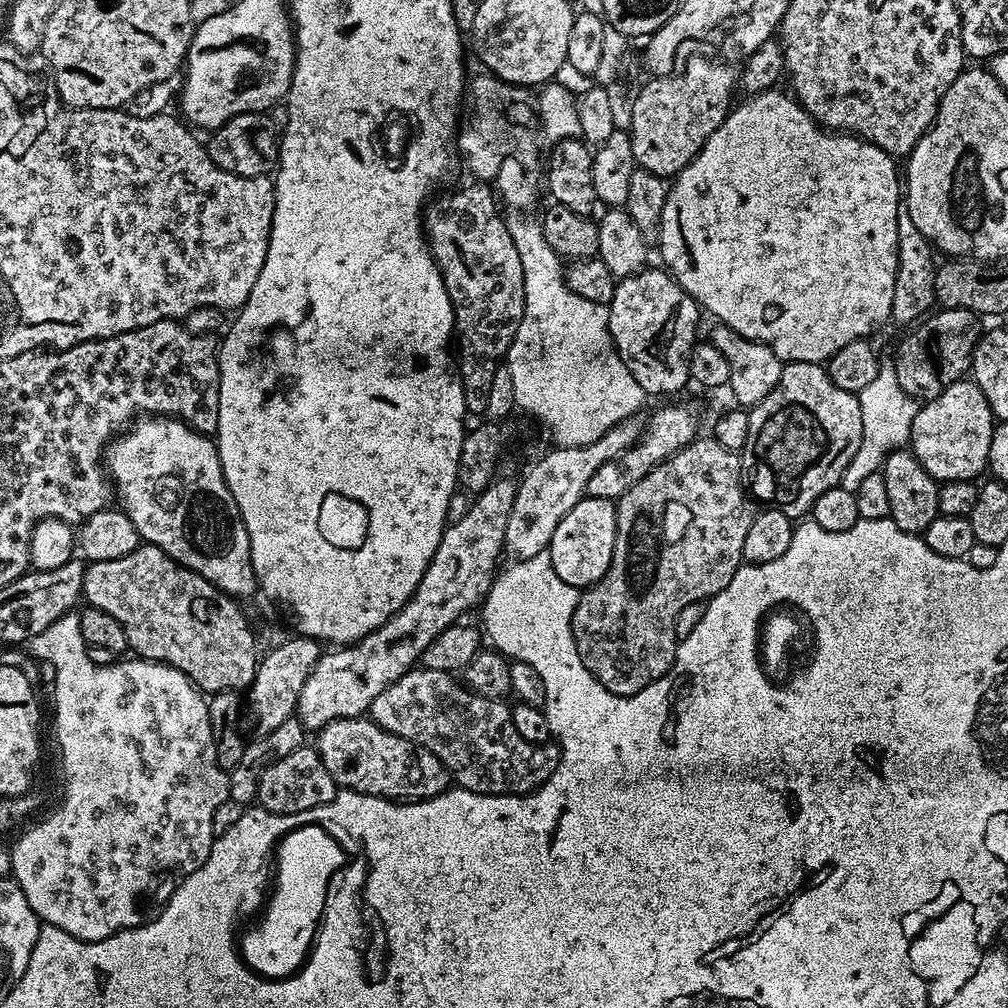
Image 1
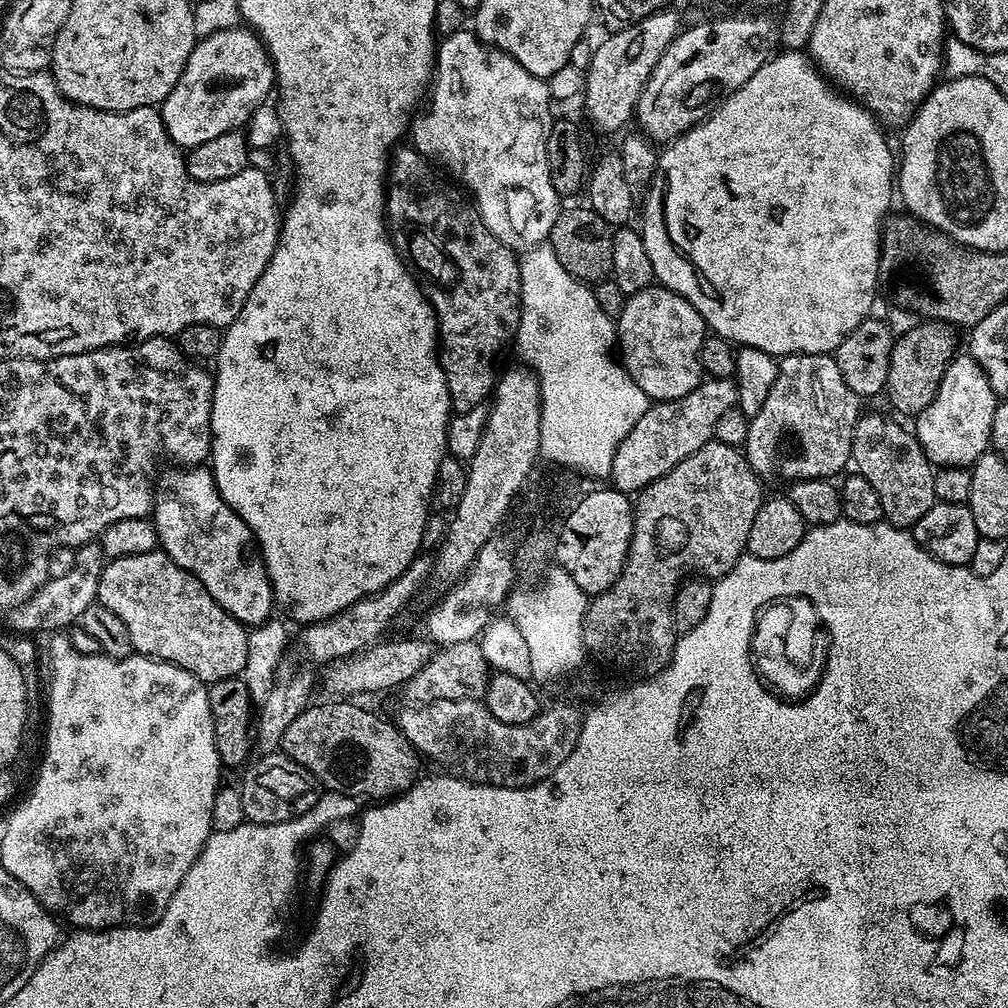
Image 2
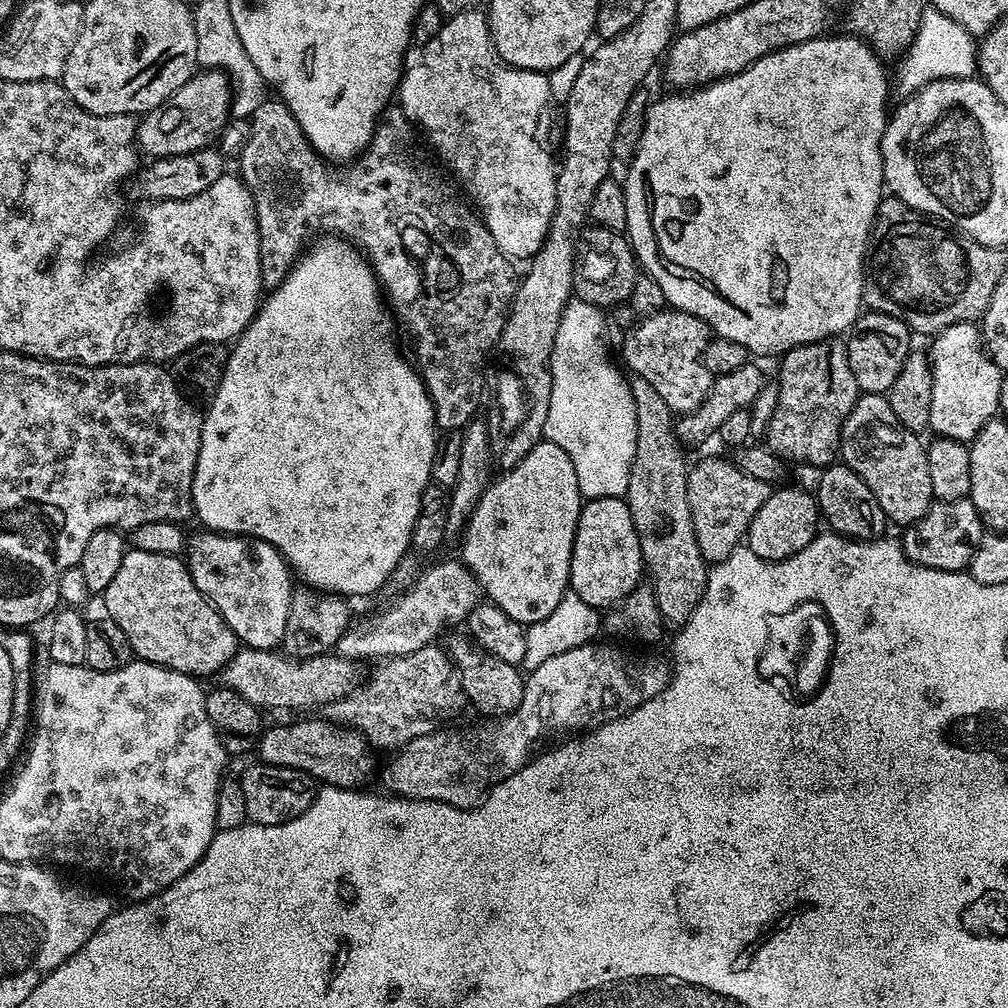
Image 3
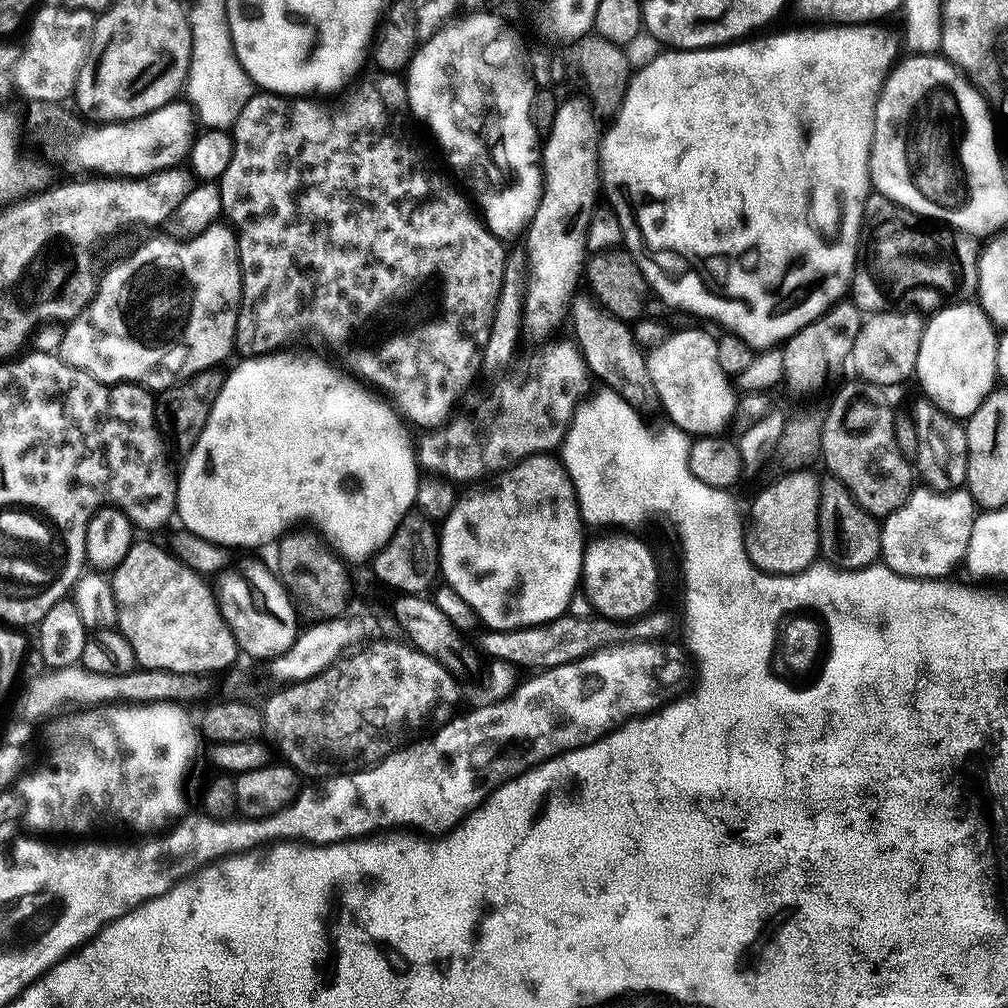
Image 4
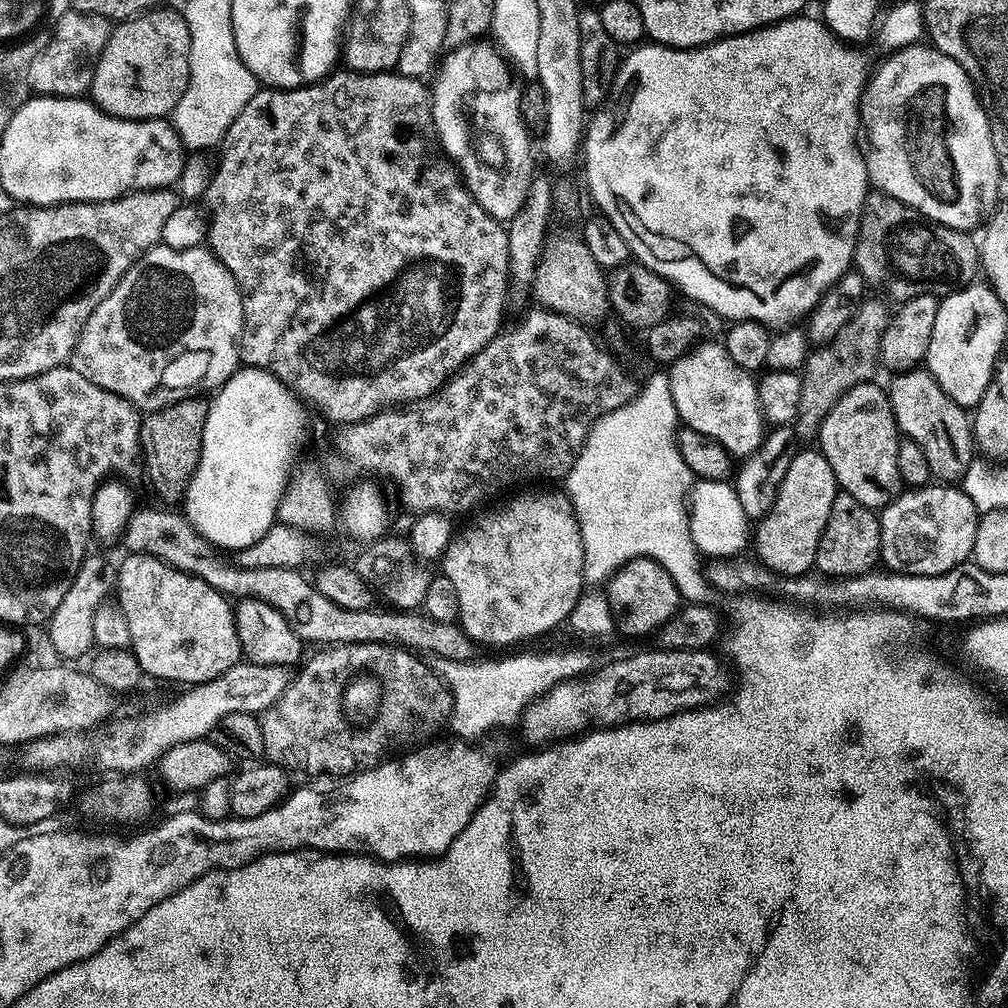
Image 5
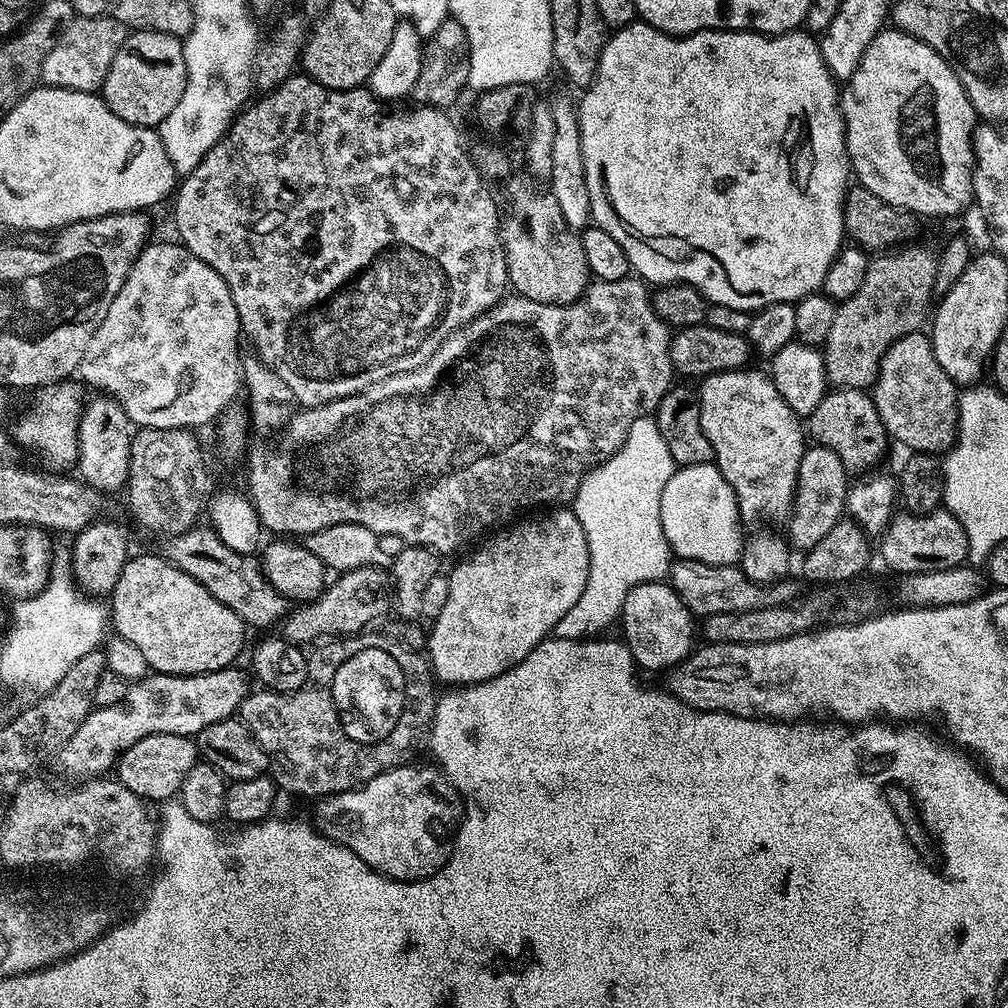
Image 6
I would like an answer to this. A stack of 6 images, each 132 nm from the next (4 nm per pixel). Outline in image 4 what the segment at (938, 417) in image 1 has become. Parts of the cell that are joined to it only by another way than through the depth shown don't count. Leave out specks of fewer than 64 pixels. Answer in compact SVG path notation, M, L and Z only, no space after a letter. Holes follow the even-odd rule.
M952 302L949 308L944 308L941 312L936 312L931 317L927 317L924 325L924 333L922 334L922 346L918 346L918 362L916 363L916 370L914 373L915 383L920 383L920 388L923 395L934 406L938 406L948 416L954 416L957 418L967 418L974 414L974 410L978 410L978 406L982 406L982 402L986 402L986 398L997 387L998 377L996 375L996 359L998 358L998 346L996 345L998 339L998 329L995 324L992 323L992 319L986 315L980 308L979 303L976 302Z

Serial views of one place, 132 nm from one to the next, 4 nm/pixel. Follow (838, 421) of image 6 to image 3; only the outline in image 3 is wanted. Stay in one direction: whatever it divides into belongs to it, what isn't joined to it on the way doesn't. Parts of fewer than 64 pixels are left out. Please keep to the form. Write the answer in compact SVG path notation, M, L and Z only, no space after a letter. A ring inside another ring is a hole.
M860 394L852 412L840 427L838 456L854 469L870 486L870 494L878 498L885 516L893 525L907 526L918 522L932 505L930 490L930 462L925 441L920 441L915 431L896 423L890 402L884 394Z

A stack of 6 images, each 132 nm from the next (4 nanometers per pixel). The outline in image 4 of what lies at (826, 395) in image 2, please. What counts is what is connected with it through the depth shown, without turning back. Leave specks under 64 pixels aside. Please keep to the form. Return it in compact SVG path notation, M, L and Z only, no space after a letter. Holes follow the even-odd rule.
M841 302L832 305L826 314L822 314L810 326L798 330L783 345L784 353L784 380L792 383L800 392L816 392L832 376L832 368L845 367L846 358L851 357L854 338L858 338L862 313L855 304L851 302Z

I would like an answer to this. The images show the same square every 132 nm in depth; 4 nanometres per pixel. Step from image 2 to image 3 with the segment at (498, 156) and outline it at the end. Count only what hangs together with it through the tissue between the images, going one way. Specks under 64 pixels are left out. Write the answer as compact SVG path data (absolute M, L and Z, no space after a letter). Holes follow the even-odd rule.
M469 10L467 12L459 12L456 16L448 16L444 25L438 30L438 34L434 34L434 38L430 38L430 42L426 42L420 49L420 57L416 61L409 63L405 67L398 85L398 107L408 115L408 119L421 133L428 135L427 143L436 147L436 152L456 171L458 179L464 183L464 188L470 195L476 199L475 207L478 209L479 215L482 217L484 224L490 230L490 234L494 238L494 242L498 246L498 250L502 250L505 256L513 261L527 261L535 256L536 251L544 245L544 239L548 237L550 230L550 222L552 215L556 213L556 173L557 165L552 164L552 160L548 157L549 149L538 139L536 141L536 123L542 120L546 109L550 104L548 92L548 77L542 72L531 72L528 68L515 68L513 64L508 64L501 60L498 50L492 41L492 31L488 28L488 18L483 11Z

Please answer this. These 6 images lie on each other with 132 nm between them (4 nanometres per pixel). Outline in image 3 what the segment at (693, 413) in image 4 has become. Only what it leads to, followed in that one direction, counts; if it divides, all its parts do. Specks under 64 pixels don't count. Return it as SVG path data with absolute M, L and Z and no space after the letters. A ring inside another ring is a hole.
M661 310L633 324L624 337L624 360L633 368L631 371L658 390L673 414L696 411L707 398L714 379L704 365L704 351L710 338L708 325L689 312Z

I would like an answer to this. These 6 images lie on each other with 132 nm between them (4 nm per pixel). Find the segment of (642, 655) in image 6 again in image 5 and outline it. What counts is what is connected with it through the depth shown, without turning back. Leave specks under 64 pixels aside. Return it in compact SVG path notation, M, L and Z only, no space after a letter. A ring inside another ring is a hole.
M646 556L627 560L621 568L617 568L606 583L606 595L616 623L616 632L624 636L641 632L648 637L659 632L681 607L682 592L676 589L676 582L673 577L664 575L664 567L657 560L649 560Z

